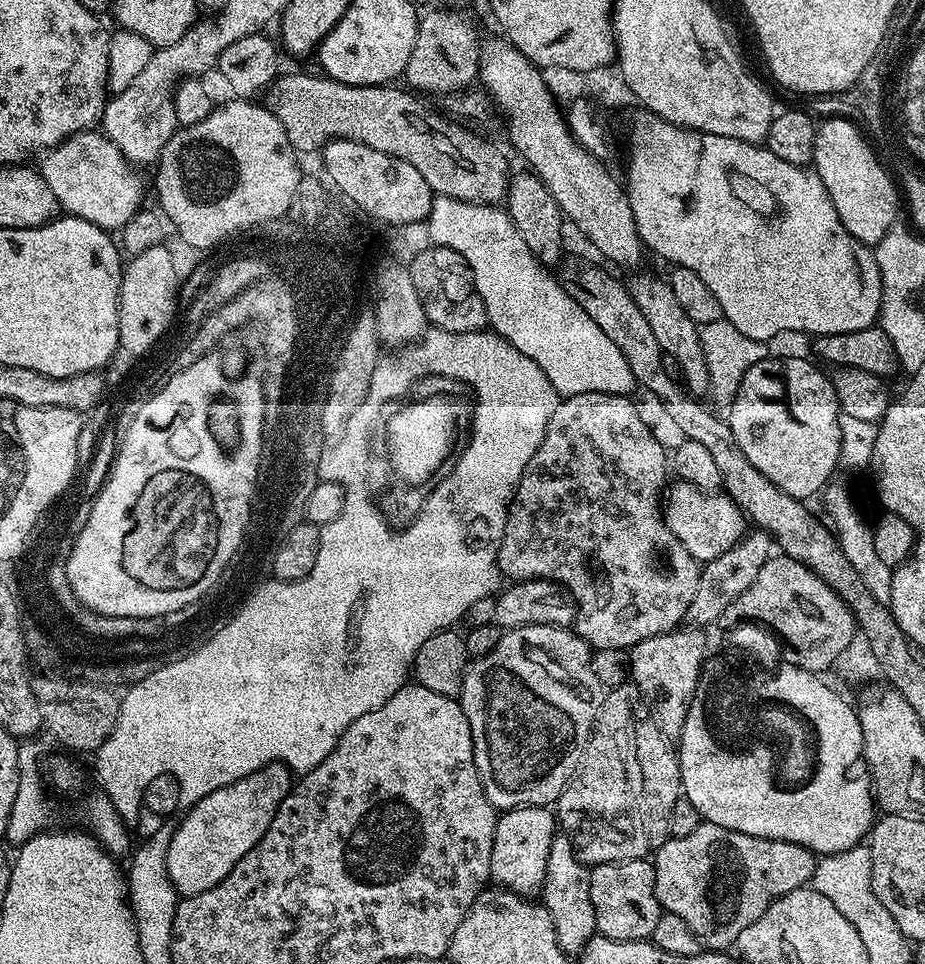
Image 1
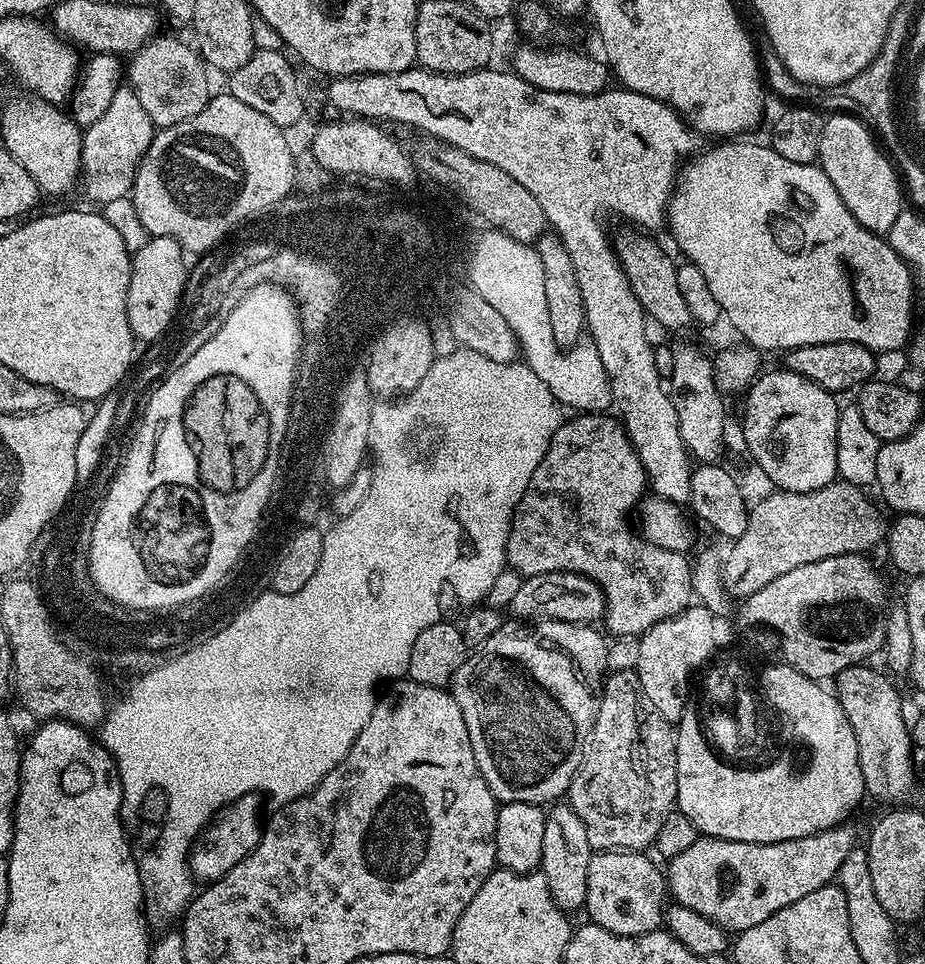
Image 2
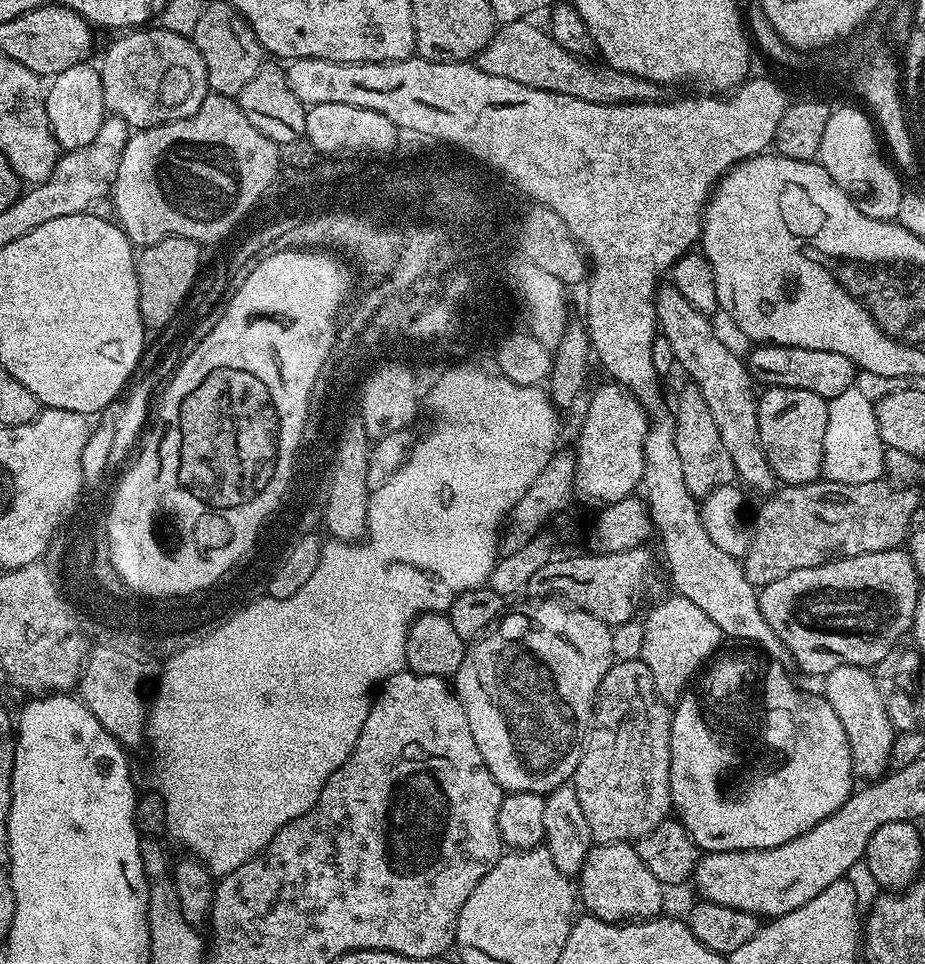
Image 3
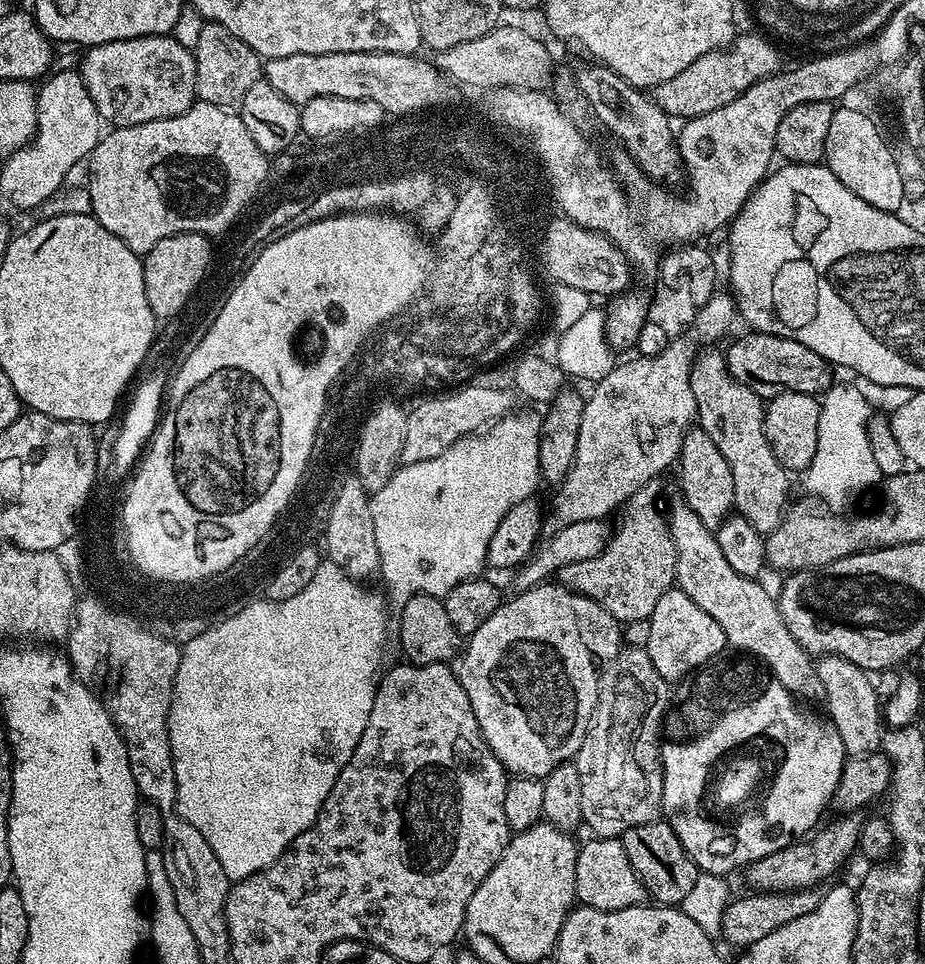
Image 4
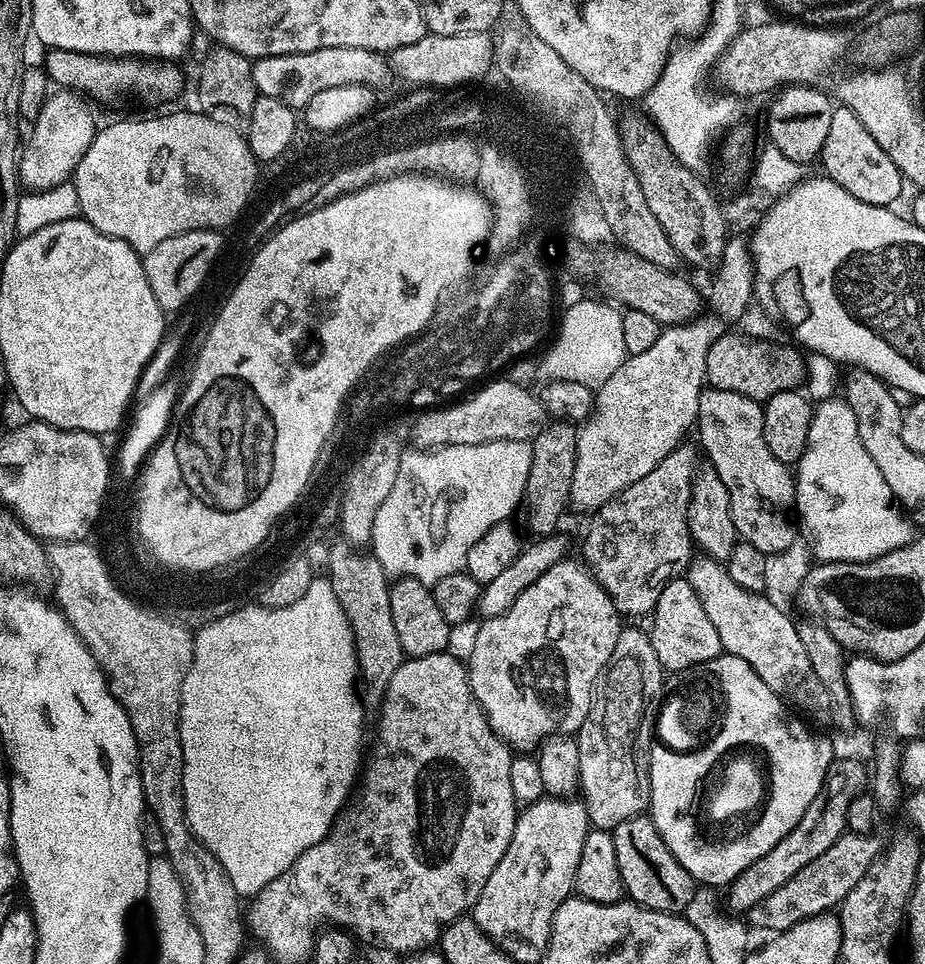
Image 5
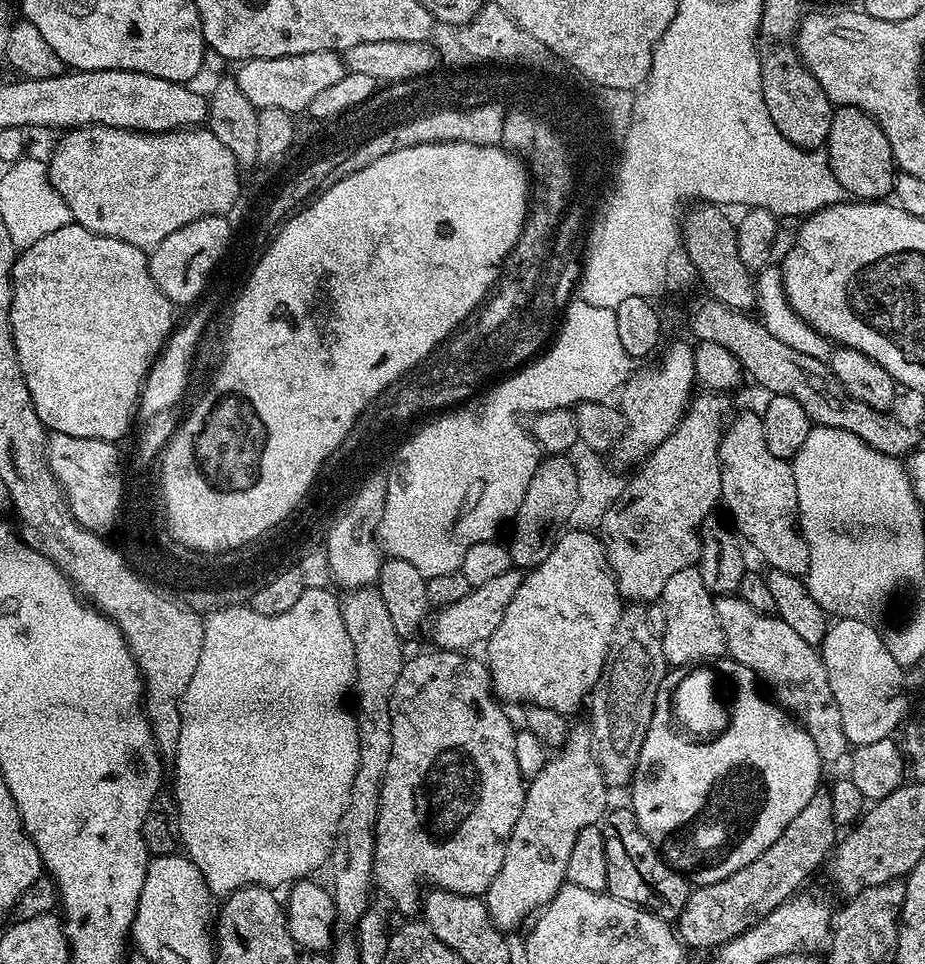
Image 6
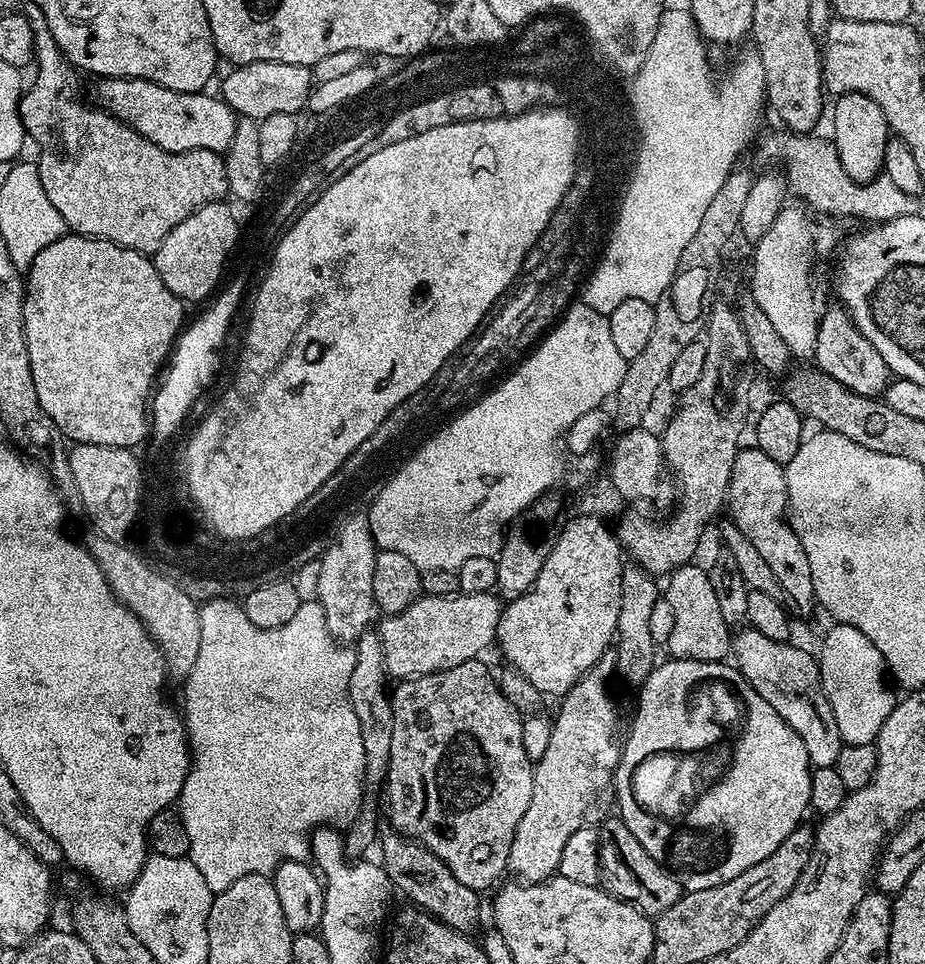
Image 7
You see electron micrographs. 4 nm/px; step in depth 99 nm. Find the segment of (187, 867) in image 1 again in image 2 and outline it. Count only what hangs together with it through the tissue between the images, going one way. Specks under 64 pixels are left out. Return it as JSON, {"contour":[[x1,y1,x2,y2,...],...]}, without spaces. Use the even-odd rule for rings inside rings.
{"contour":[[254,792,238,798,233,804,228,804,220,809,212,823,200,833,186,860,191,875,197,881,221,880,226,873,234,870,234,866,238,866,238,862,242,862,242,858,246,858,255,850,262,831,260,800,261,797]]}

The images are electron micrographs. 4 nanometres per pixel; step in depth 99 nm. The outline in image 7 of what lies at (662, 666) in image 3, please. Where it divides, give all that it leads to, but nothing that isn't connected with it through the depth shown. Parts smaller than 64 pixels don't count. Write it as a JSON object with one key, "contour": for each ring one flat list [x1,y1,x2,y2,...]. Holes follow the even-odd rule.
{"contour":[[689,562,667,577,666,599,674,610,674,631,670,633,666,651,673,660,697,660,704,663,723,661,729,655,730,626,726,618,722,618,722,610,718,607,714,586,708,574,707,567,699,568,696,562]]}

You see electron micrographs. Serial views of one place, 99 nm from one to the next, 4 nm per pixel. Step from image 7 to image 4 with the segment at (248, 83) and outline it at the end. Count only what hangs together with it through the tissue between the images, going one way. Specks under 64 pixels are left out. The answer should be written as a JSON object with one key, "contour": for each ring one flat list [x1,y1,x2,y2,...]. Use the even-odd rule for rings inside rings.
{"contour":[[351,52,350,54,294,54,274,58,262,68,267,80,282,98,297,106,310,98,358,98,378,102,392,118,410,118,420,105,436,101,441,93,442,73,435,63,419,60,419,55,385,52]]}

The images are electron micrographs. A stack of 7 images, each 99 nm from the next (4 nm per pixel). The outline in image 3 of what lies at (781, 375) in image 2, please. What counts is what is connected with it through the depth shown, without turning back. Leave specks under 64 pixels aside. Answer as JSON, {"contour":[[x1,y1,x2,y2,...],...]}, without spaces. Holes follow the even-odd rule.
{"contour":[[764,388,756,401,758,438,772,475,781,485,814,483,824,470,824,439,828,401,810,390]]}

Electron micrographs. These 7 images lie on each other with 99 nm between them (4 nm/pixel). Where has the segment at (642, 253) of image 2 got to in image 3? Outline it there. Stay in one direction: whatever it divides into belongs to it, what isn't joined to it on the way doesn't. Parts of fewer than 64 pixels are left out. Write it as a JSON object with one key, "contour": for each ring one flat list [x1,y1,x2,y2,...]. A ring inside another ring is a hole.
{"contour":[[670,282,661,283,656,290,656,322,659,335,665,336,674,350,677,365,684,367,687,379,695,384,702,398,706,398,706,406,710,406,710,414,714,417,714,426,718,426,718,434,722,434,722,443,730,454,730,462,734,462,739,483,745,489,757,488,763,494,771,493,774,477,758,438,758,392,747,363,718,342,711,319,705,313,694,310,694,306,690,306,690,302,686,302,686,298,682,298]]}

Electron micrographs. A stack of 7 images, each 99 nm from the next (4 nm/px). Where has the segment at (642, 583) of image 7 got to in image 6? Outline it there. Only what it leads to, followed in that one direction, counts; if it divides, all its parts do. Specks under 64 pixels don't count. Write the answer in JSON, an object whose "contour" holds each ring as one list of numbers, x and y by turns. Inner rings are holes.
{"contour":[[632,602,621,607,604,662,612,664,604,666,595,688,590,693,592,752,604,775,605,784,628,786,631,785,638,754,642,750,650,718,654,714,656,694,664,685,666,673,660,637,649,631,643,603]]}

